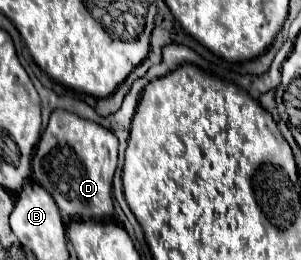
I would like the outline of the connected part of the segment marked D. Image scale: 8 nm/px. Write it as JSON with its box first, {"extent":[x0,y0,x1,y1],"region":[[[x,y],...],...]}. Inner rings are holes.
{"extent":[32,110,118,220],"region":[[[54,110],[32,156],[32,178],[50,192],[60,212],[102,220],[114,212],[112,178],[118,168],[118,138],[100,124],[66,110]]]}

